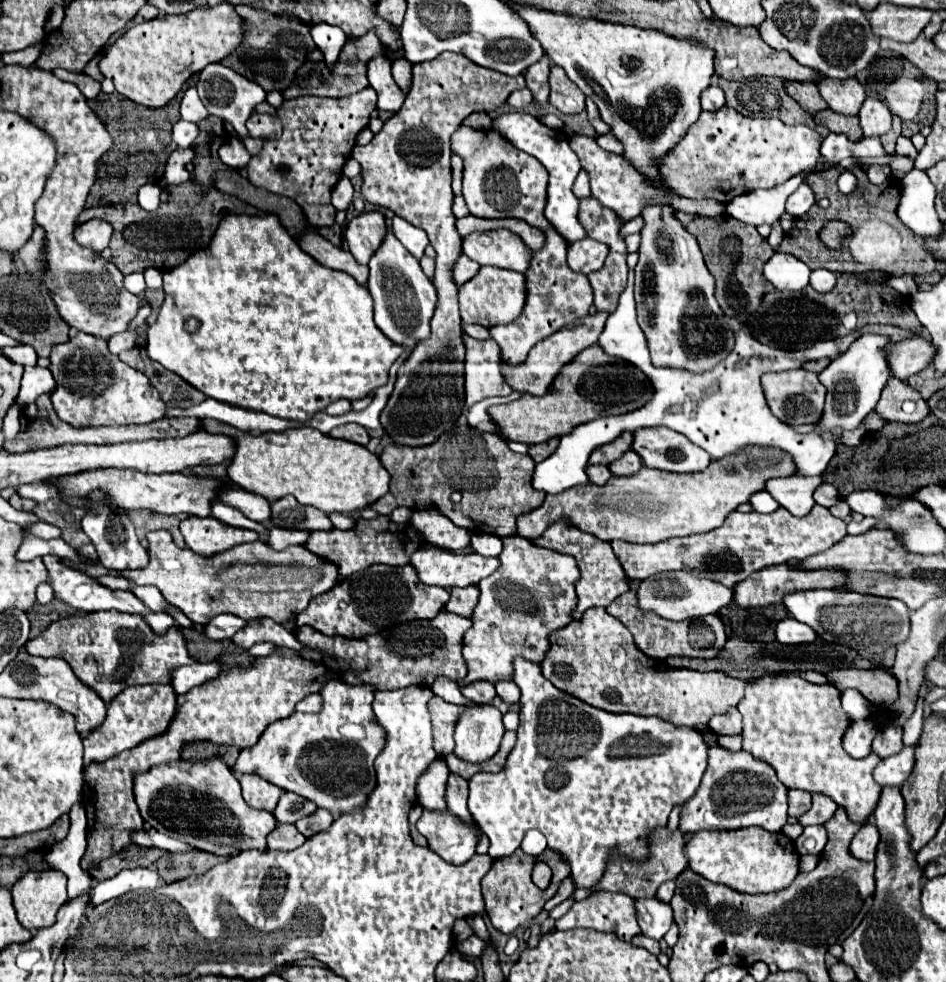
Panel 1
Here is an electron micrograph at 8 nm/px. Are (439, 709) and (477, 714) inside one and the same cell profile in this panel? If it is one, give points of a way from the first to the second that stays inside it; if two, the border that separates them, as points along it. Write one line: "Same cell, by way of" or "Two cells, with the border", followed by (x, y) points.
Two cells, with the border (453, 754), (455, 749), (454, 733), (456, 730), (457, 720), (460, 720), (460, 717), (466, 712), (466, 709), (468, 709), (468, 705)

